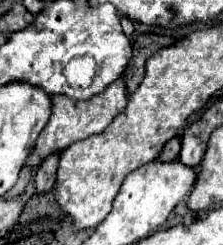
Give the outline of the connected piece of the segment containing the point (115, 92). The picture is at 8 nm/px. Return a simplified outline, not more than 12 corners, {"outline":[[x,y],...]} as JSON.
{"outline":[[124,78],[88,102],[52,98],[24,166],[102,134],[126,108]]}

